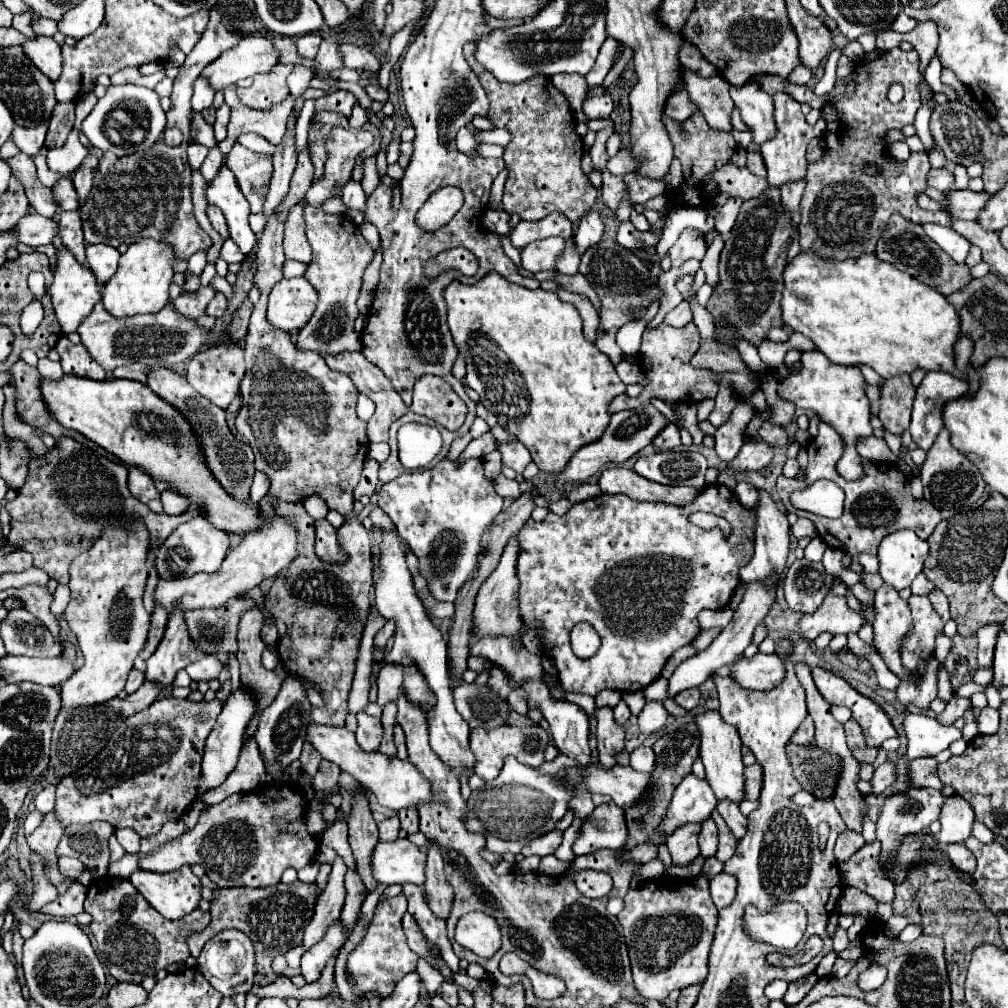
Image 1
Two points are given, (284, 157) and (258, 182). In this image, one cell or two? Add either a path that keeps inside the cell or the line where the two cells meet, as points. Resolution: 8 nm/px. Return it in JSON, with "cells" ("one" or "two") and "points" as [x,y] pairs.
{"cells":"two","points":[[262,212],[263,204],[266,198],[267,188],[269,187],[269,182],[272,178],[273,173],[273,163],[271,158]]}

